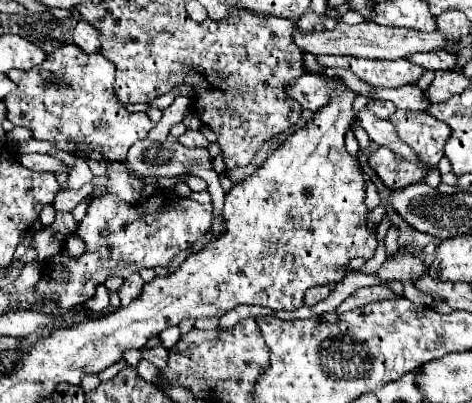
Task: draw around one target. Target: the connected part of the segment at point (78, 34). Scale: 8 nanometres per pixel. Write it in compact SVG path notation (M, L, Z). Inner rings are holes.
M77 23L73 41L85 51L85 53L97 53L99 51L99 41L101 41L101 31L93 27L91 23Z

